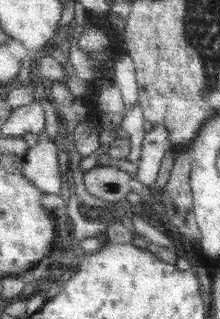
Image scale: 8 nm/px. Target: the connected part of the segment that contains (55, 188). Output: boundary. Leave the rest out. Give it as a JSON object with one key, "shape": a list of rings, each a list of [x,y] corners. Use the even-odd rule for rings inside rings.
{"shape":[[[44,131],[38,135],[38,143],[30,147],[19,162],[19,171],[38,190],[60,195],[62,176],[58,168],[56,140],[46,137]]]}

